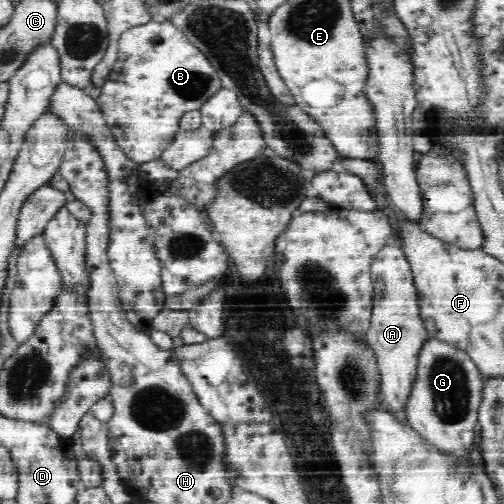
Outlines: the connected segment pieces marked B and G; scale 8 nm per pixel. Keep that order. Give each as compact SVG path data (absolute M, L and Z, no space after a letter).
M168 20L150 21L128 28L121 34L117 62L108 80L101 86L97 103L106 116L118 146L121 146L132 160L147 163L158 160L166 147L174 142L176 133L180 130L181 118L191 110L198 110L222 87L221 78L209 59L181 30Z
M429 339L422 347L419 358L417 381L414 383L413 397L408 408L409 426L426 442L444 453L444 456L468 458L476 440L479 408L482 405L482 398L485 397L486 383L487 378L478 370L466 351L441 340Z

